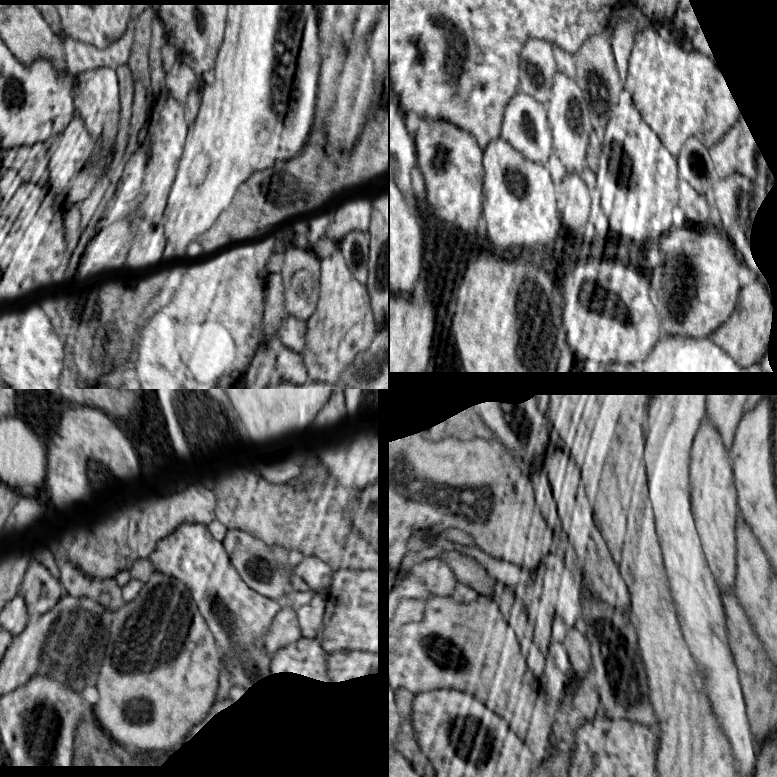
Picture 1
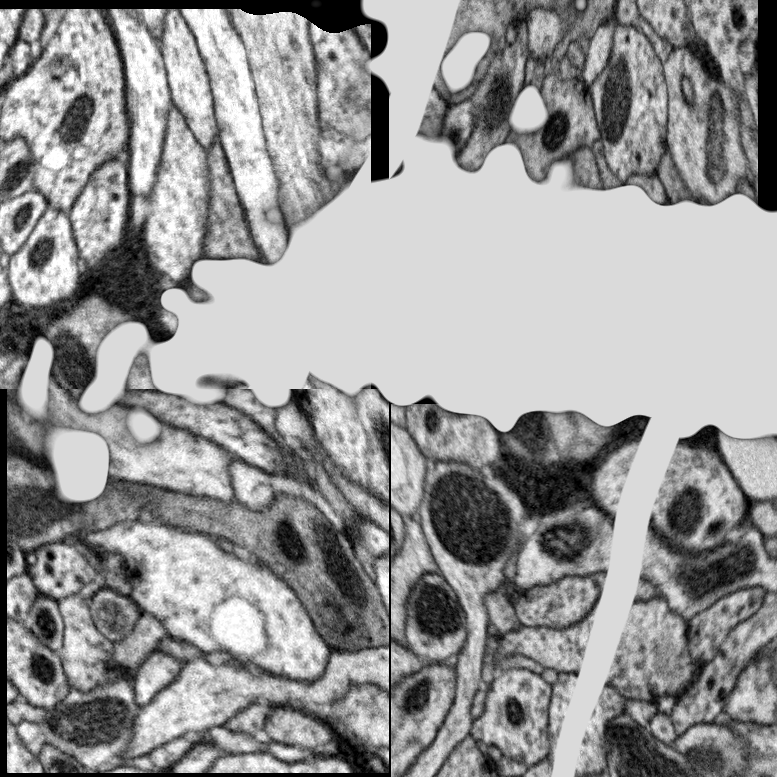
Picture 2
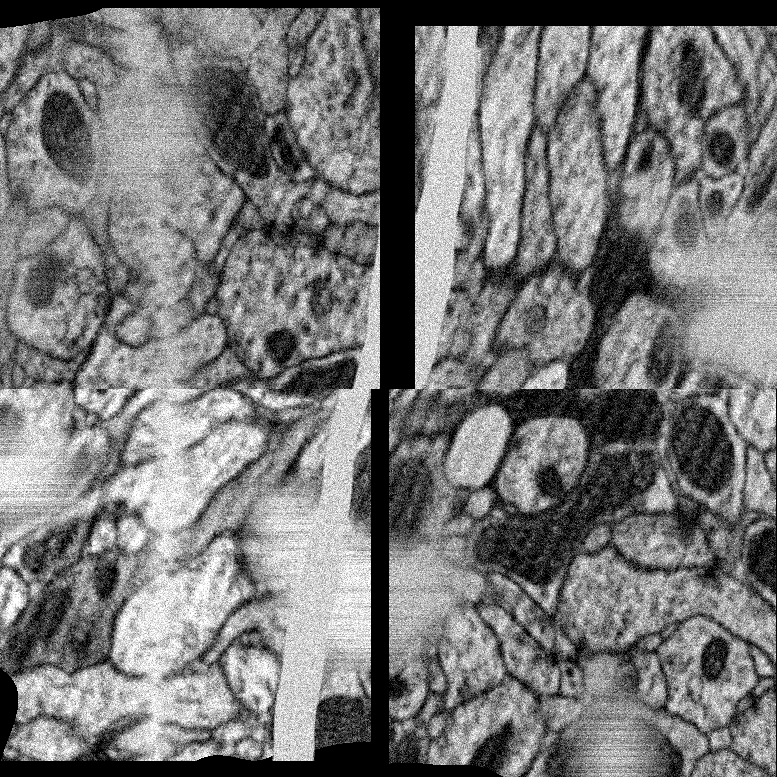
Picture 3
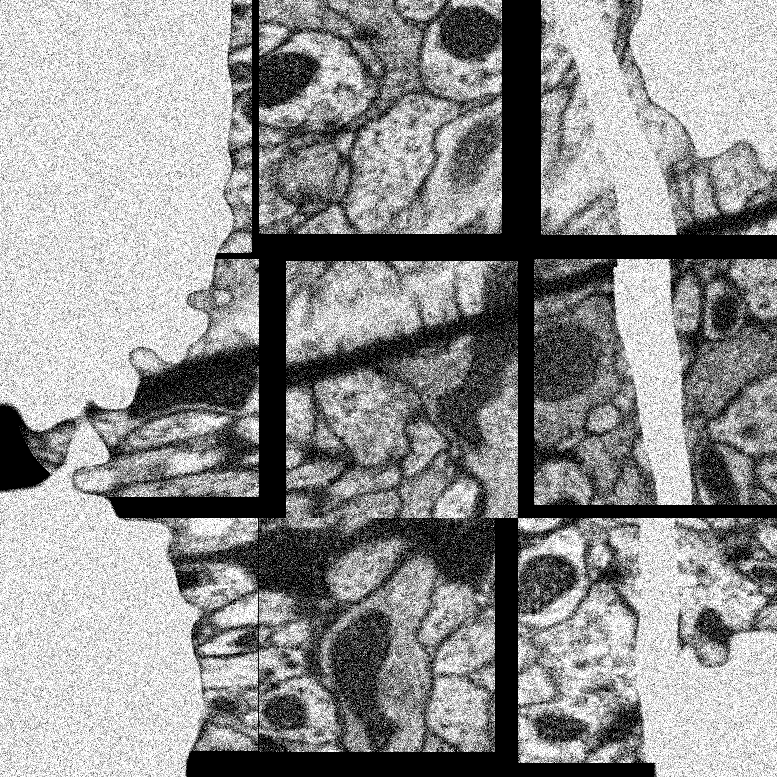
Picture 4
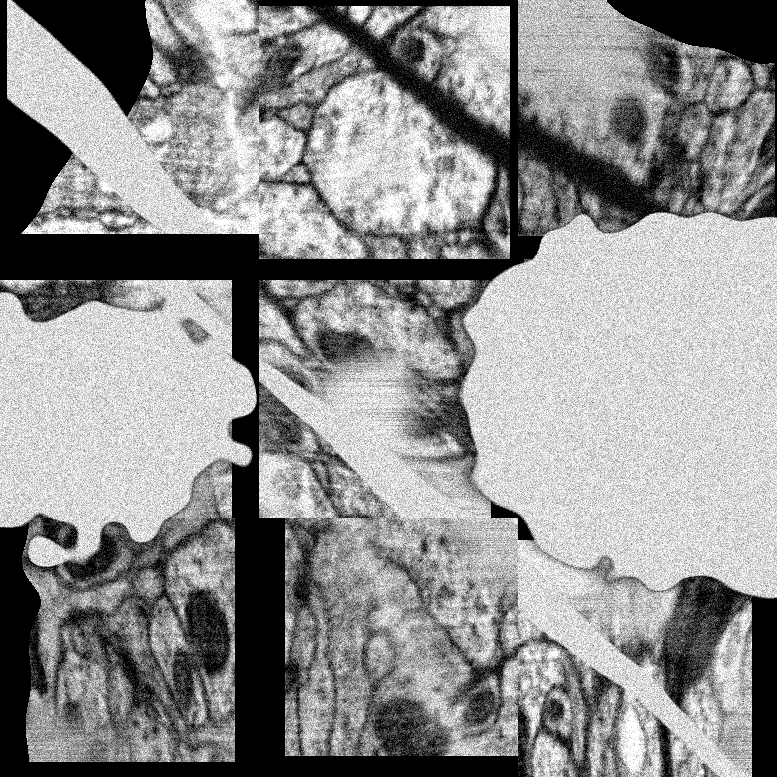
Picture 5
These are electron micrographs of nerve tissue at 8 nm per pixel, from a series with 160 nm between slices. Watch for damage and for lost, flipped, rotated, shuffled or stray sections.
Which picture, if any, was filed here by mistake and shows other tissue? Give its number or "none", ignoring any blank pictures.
none

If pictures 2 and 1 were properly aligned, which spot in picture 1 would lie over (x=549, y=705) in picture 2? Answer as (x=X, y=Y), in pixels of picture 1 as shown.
(x=221, y=559)

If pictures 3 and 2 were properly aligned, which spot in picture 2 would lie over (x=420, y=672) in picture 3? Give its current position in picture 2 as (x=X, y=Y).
(x=24, y=666)

